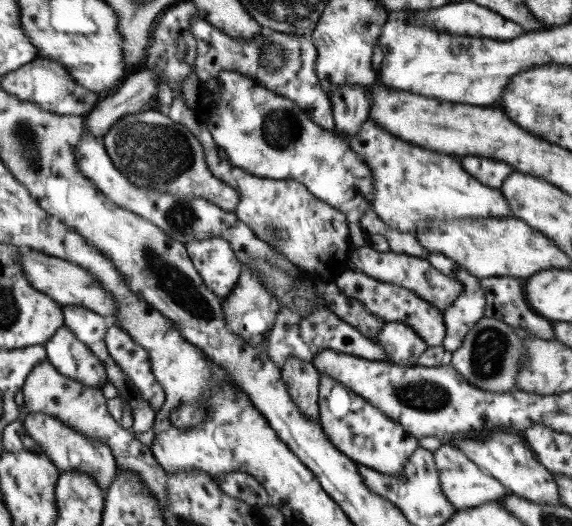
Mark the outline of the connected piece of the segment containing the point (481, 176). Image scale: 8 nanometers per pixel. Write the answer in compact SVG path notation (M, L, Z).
M476 155L462 156L460 165L473 179L476 179L481 185L490 187L490 189L499 189L508 174L514 171L503 161Z

